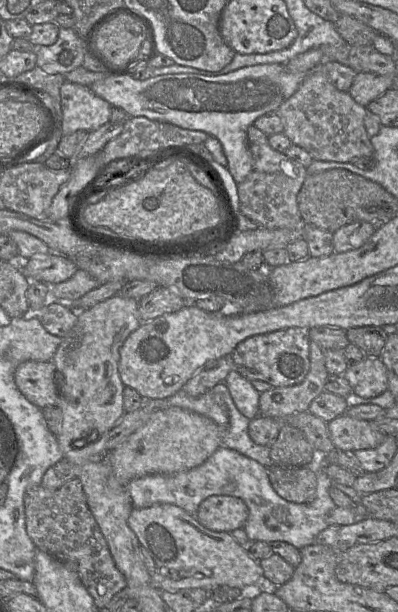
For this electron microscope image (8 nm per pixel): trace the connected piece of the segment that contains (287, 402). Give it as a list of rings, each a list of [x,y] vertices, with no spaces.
[[[310,340],[310,369],[304,380],[297,385],[273,387],[260,393],[259,415],[282,418],[297,412],[307,412],[311,402],[324,391],[328,376],[325,351]]]

